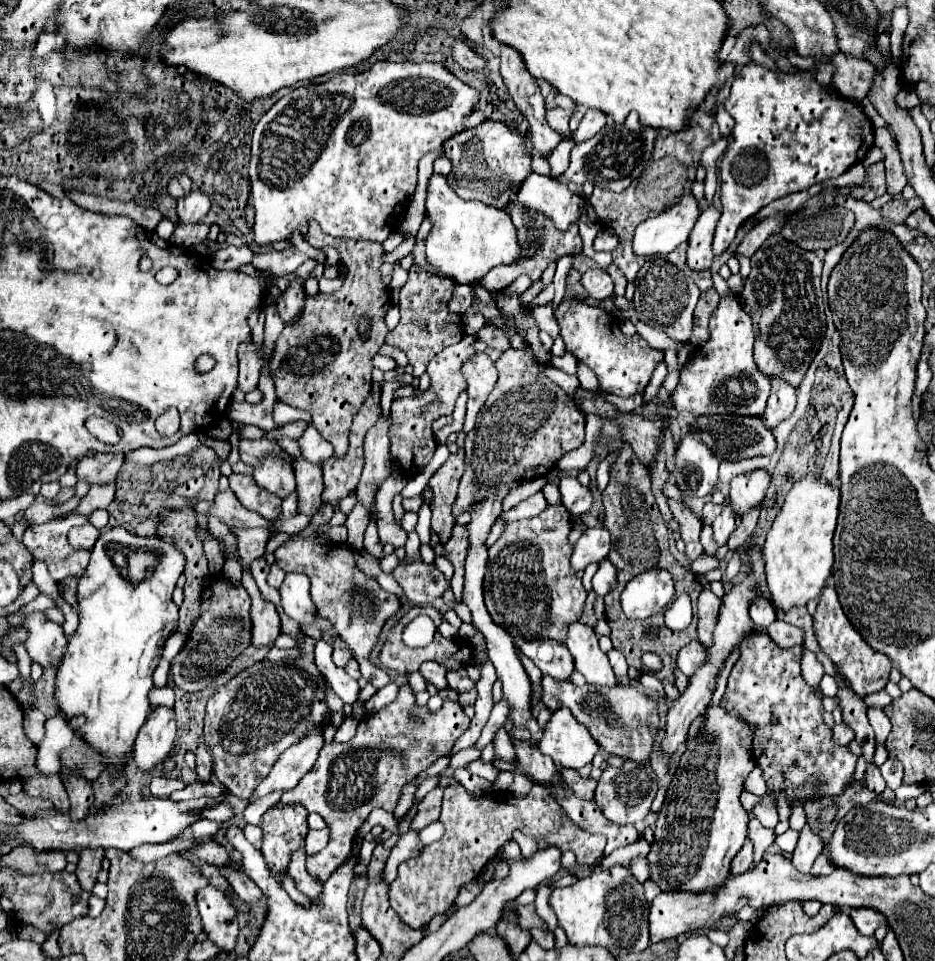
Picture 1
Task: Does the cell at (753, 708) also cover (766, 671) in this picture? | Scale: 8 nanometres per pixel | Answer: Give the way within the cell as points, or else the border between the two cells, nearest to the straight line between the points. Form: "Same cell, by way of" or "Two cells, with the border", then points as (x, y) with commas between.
Same cell, by way of (752, 706), (758, 690)

